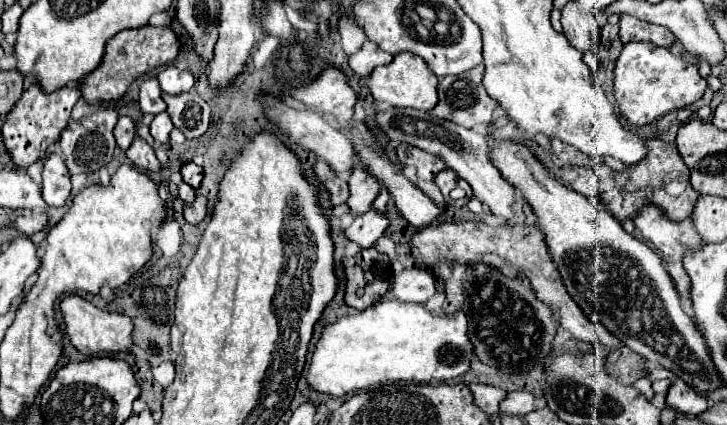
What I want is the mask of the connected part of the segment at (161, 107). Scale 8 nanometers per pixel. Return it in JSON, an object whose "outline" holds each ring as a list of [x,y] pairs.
{"outline":[[[148,79],[140,85],[140,109],[144,115],[158,115],[166,111],[166,103],[162,101],[162,91],[156,79]]]}

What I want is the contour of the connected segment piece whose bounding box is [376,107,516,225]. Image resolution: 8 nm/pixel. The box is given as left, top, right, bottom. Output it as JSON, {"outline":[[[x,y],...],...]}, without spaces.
{"outline":[[[394,107],[382,109],[376,115],[376,125],[394,143],[408,143],[408,145],[420,147],[426,153],[434,153],[436,157],[446,161],[446,167],[458,173],[458,177],[462,177],[472,187],[474,197],[478,197],[504,225],[514,225],[516,213],[512,205],[516,201],[516,193],[514,193],[514,187],[494,167],[490,159],[486,135],[454,125],[452,121],[436,119],[430,113],[418,111],[418,109],[394,109]]]}

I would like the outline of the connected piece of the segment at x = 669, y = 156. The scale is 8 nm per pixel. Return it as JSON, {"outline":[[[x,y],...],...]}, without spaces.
{"outline":[[[652,137],[652,139],[646,139],[644,145],[648,149],[644,161],[626,165],[624,171],[612,171],[608,165],[598,165],[594,169],[592,167],[572,167],[572,169],[576,169],[578,177],[570,183],[576,183],[576,185],[566,183],[566,187],[582,193],[584,197],[600,197],[600,201],[606,205],[606,209],[618,221],[634,219],[638,215],[638,211],[646,205],[658,205],[662,209],[664,217],[668,217],[670,221],[684,221],[692,213],[698,193],[690,185],[690,173],[678,153],[676,143],[668,143],[664,139]]]}

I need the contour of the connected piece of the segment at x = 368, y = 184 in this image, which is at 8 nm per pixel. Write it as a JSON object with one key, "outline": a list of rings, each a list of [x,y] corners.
{"outline":[[[358,163],[348,179],[348,187],[350,187],[350,197],[346,201],[346,205],[350,207],[350,215],[352,217],[360,217],[362,213],[366,213],[372,205],[372,201],[378,197],[380,191],[380,183],[368,175],[362,165]]]}

